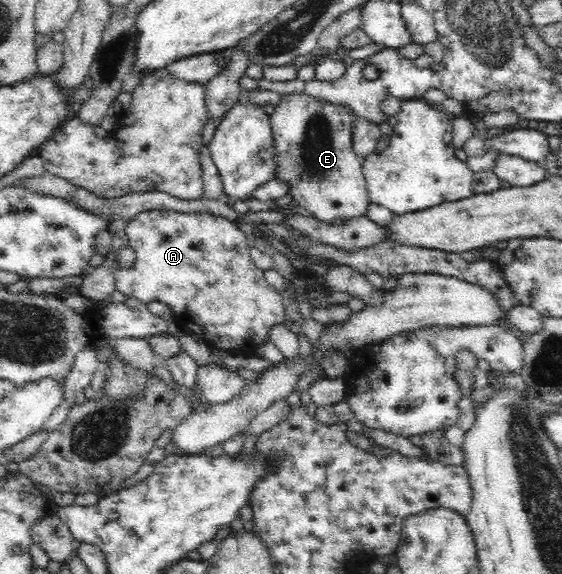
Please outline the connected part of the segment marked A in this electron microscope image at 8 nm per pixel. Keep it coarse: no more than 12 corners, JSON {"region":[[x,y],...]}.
{"region":[[142,211],[115,290],[230,352],[285,321],[234,222]]}

